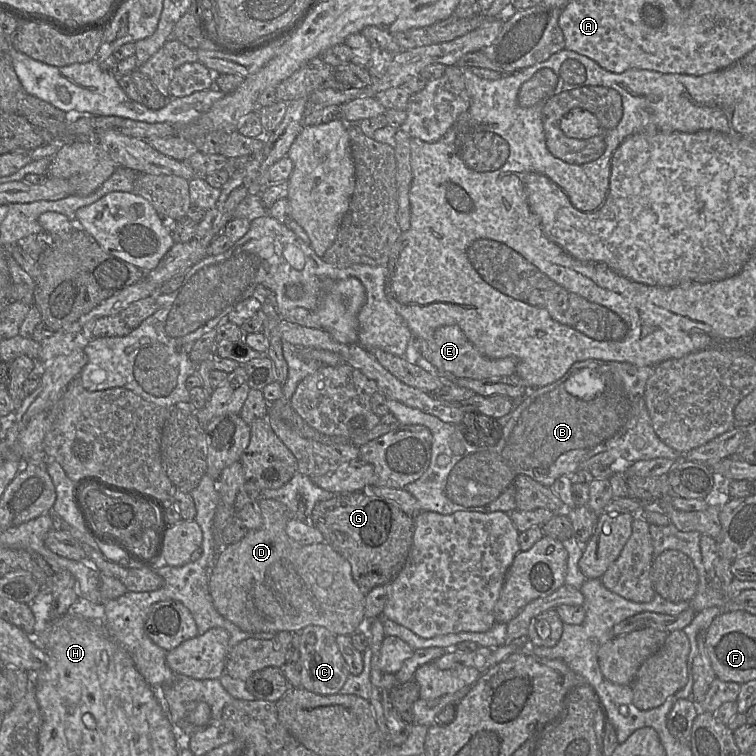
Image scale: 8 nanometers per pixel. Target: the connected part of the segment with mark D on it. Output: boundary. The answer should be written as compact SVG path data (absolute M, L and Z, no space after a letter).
M259 498L256 507L262 516L262 526L248 531L241 541L223 546L210 571L209 592L216 610L250 633L299 633L307 626L322 626L335 636L351 636L363 628L366 593L353 580L349 562L325 542L305 546L289 538L286 525L291 514L282 503Z

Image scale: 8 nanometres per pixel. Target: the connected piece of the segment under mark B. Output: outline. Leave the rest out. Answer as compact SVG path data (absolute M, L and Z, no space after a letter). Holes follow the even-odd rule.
M584 360L574 363L566 374L559 380L535 389L530 389L528 393L519 401L516 401L515 408L506 416L496 419L502 427L502 436L500 440L493 446L480 447L471 445L465 439L458 425L449 424L441 421L436 416L424 413L418 409L411 408L395 400L387 400L387 408L399 422L400 425L422 425L428 428L432 435L430 464L425 473L416 481L408 484L404 489L408 491L418 502L420 511L436 512L442 515L448 515L459 511L471 511L491 513L496 511L509 513L517 509L515 501L515 478L518 475L526 475L536 482L551 487L557 478L563 475L571 476L580 469L581 463L589 458L609 450L616 450L619 454L619 464L625 462L638 462L642 460L652 460L655 458L675 459L683 455L679 451L665 444L656 434L652 420L649 415L648 408L645 402L645 387L649 377L653 374L653 366L636 366L626 362L602 361L602 360ZM450 439L458 439L463 446L462 454L454 454L450 448ZM445 454L451 458L451 461L445 467L437 464L439 455Z

